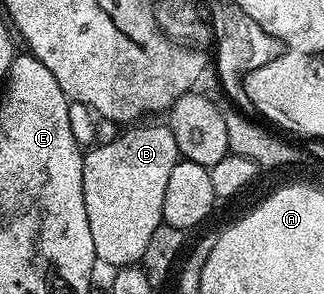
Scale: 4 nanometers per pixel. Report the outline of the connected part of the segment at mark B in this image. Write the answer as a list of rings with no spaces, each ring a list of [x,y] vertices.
[[[134,125],[82,156],[84,209],[92,229],[94,254],[110,269],[137,264],[156,227],[163,224],[164,189],[180,158],[176,137],[169,125]]]

